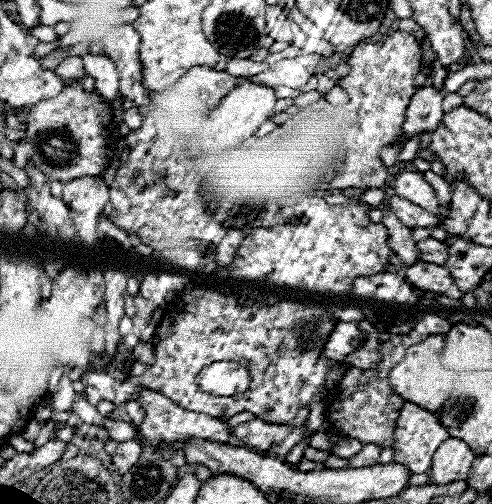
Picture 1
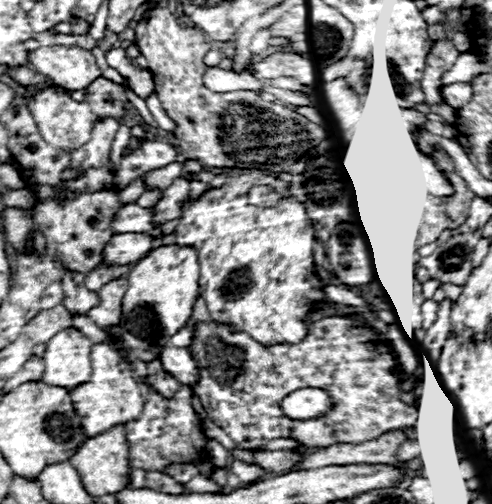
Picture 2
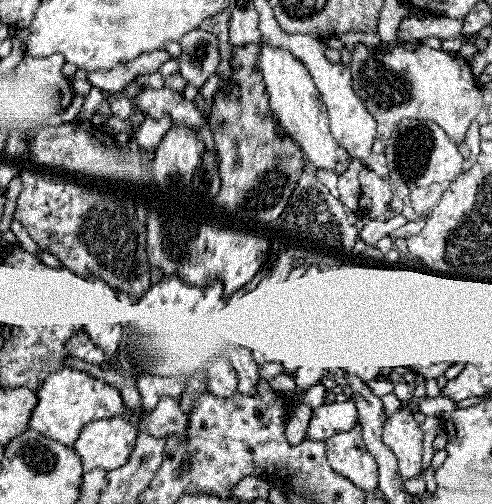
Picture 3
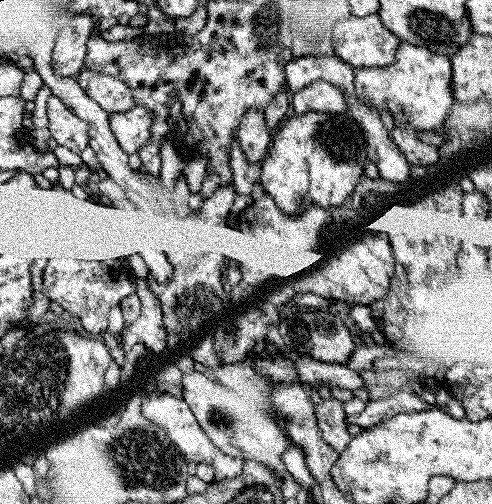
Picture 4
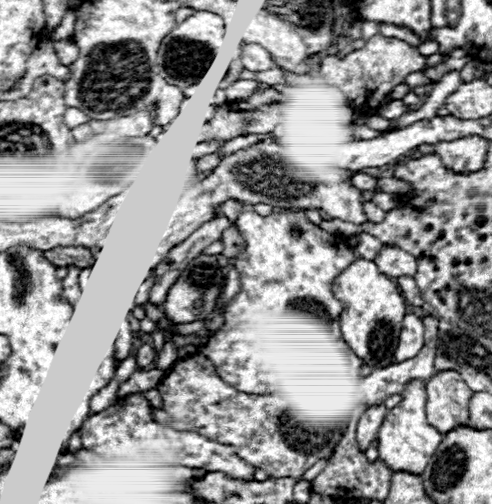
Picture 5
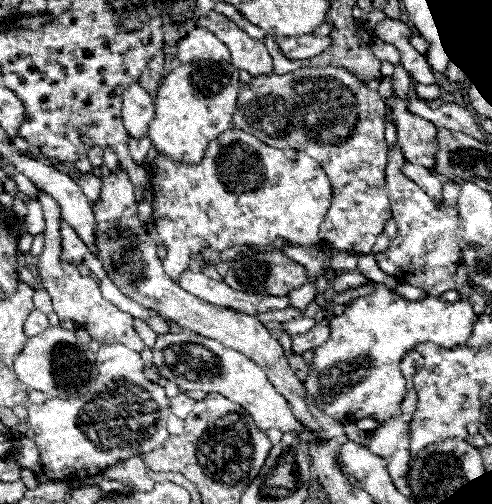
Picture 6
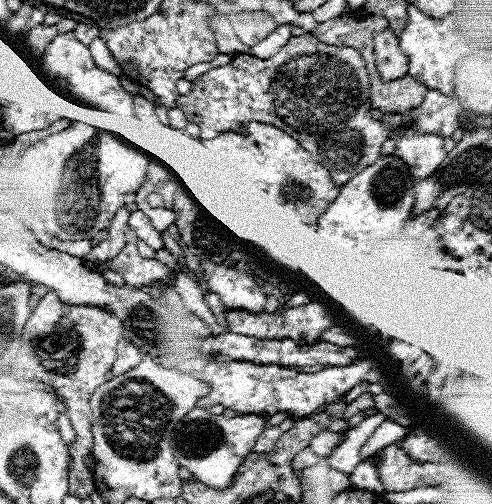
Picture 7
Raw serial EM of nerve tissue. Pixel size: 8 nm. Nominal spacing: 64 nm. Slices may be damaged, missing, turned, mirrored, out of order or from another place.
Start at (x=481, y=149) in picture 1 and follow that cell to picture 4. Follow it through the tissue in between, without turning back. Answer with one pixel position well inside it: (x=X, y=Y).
(x=113, y=94)

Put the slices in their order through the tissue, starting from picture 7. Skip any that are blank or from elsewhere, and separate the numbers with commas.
7, 6, 5, 4, 3, 2, 1

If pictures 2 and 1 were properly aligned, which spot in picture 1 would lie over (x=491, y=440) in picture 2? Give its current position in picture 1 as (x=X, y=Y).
(x=44, y=372)

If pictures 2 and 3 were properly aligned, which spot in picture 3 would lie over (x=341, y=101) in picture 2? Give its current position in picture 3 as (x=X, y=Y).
(x=362, y=112)

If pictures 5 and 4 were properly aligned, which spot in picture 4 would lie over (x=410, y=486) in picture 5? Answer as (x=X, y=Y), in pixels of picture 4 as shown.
(x=470, y=72)

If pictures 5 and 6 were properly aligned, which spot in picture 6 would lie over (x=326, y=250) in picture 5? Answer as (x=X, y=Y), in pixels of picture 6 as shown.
(x=163, y=177)

